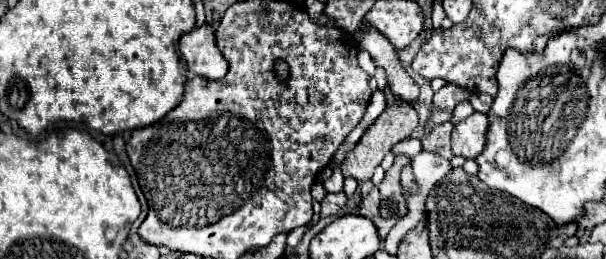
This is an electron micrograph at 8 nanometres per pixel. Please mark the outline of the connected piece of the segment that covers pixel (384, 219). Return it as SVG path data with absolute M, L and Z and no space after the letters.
M396 156L384 180L378 186L374 186L358 206L358 214L370 218L376 224L382 240L386 238L390 228L406 214L406 204L400 190L400 170L408 162L408 156Z

